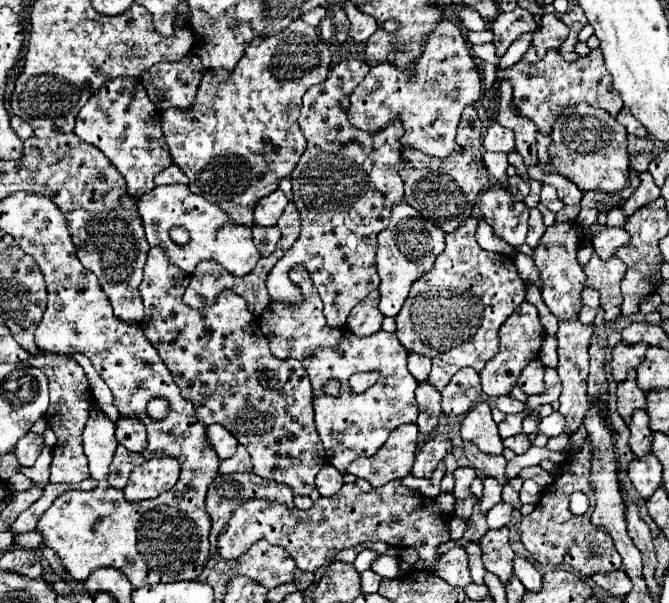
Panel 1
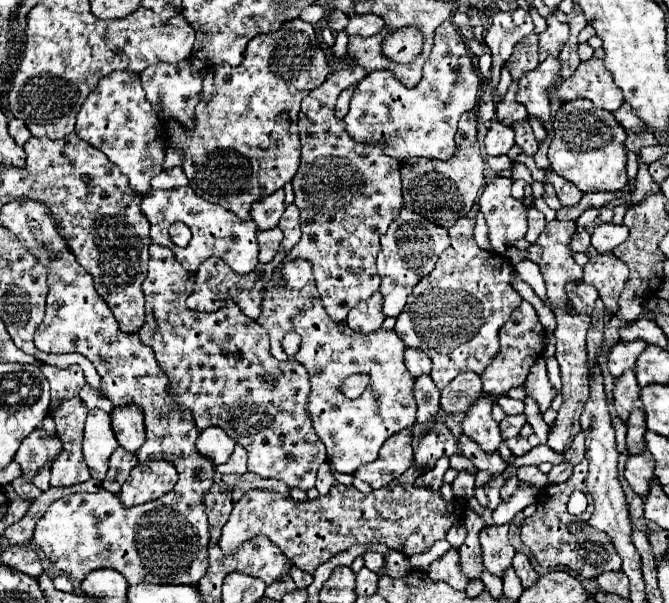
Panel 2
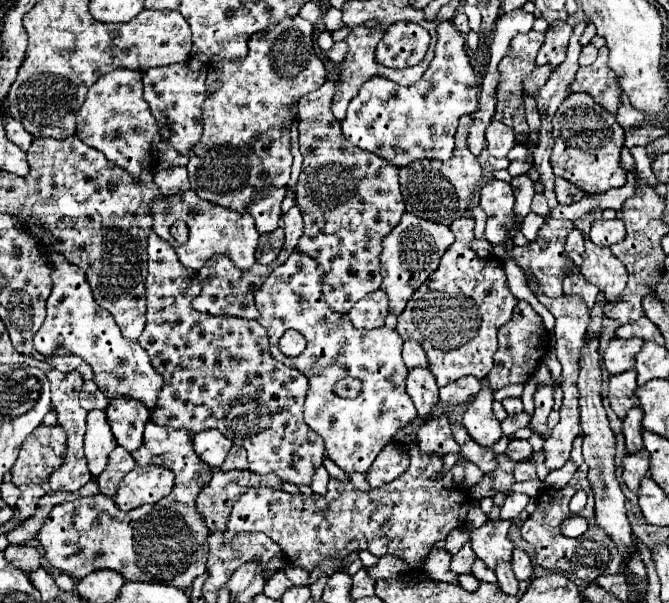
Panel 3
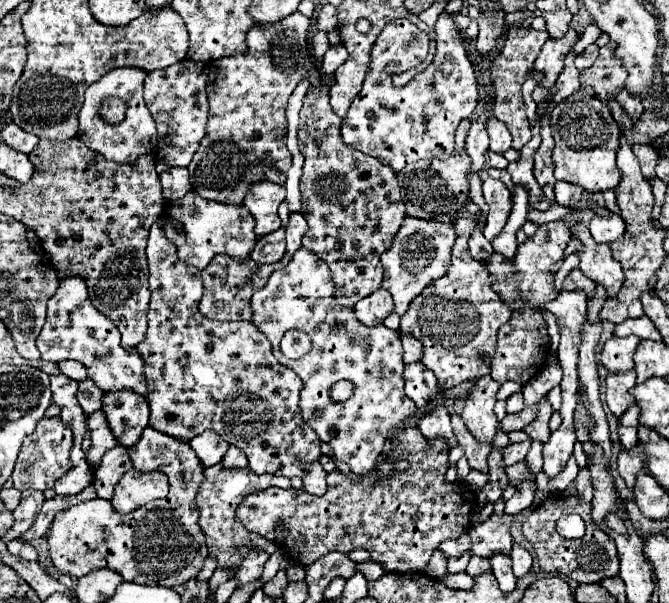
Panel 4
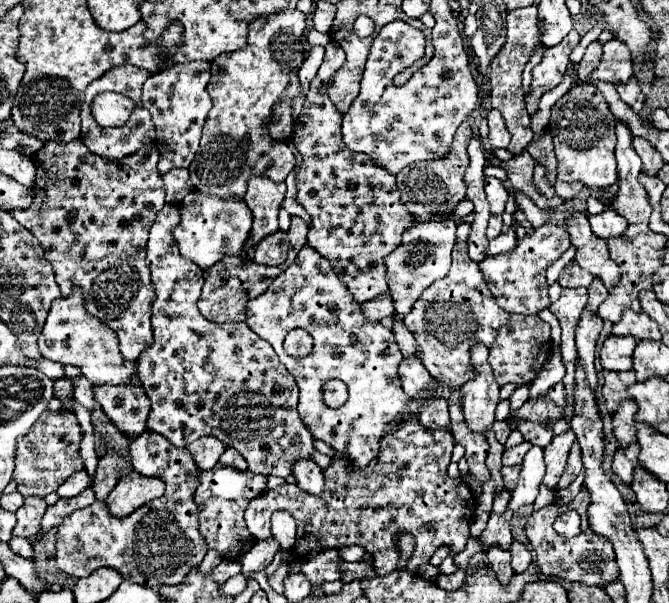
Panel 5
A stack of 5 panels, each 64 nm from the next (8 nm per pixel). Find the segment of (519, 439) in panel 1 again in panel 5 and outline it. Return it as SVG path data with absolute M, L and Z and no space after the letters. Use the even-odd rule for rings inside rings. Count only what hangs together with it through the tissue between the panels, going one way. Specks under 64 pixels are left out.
M522 442L522 444L518 444L518 446L514 446L514 448L510 448L510 450L504 450L504 454L502 454L502 464L504 466L514 466L514 464L522 464L522 458L524 458L524 454L530 450L530 442Z

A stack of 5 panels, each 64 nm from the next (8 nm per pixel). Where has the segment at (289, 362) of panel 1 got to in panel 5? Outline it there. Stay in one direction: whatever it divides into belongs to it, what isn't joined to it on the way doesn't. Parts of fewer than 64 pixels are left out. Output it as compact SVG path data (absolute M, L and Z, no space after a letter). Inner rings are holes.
M166 204L150 228L146 248L146 264L152 272L152 286L156 288L156 300L152 302L152 344L138 360L138 378L152 402L146 426L148 430L162 434L174 446L188 446L196 438L212 434L226 446L236 448L246 458L250 472L288 478L292 474L292 464L300 458L310 458L316 450L314 436L304 428L296 410L298 384L280 364L272 346L256 336L246 322L216 324L200 314L196 302L202 292L202 274L192 260L182 258L178 252L172 236L178 222L180 214L176 206Z

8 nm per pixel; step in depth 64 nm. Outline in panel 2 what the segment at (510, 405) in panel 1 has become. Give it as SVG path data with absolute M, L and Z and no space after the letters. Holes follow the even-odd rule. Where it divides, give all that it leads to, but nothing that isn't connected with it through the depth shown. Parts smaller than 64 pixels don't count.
M500 396L496 400L496 404L506 412L506 414L522 414L524 412L524 402L522 400L514 400L510 396Z

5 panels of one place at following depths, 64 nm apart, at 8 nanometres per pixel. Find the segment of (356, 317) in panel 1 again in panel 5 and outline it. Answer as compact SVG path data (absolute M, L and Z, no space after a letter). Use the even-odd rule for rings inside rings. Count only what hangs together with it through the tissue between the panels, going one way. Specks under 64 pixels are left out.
M388 294L378 296L376 300L370 300L370 302L362 302L360 308L362 308L366 320L376 320L376 322L380 322L382 318L394 314L394 302Z

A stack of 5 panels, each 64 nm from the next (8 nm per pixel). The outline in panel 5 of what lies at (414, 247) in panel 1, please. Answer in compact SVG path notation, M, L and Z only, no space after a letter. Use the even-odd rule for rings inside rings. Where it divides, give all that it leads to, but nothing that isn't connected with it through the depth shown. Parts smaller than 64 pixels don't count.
M454 220L414 222L408 230L404 230L402 244L384 258L386 276L388 276L388 292L394 300L398 316L406 316L412 304L420 298L420 294L432 282L448 274L454 242L456 242L456 222Z

